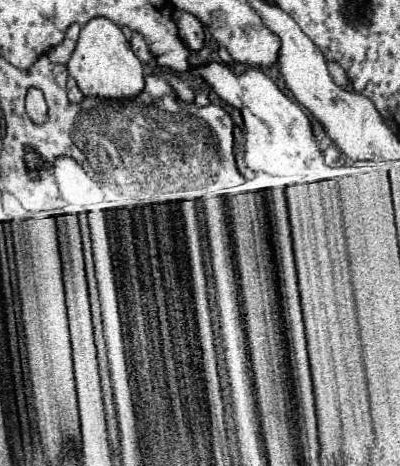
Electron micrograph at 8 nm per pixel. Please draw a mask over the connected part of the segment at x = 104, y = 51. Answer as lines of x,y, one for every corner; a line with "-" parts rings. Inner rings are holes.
94,17
88,21
82,31
78,45
66,65
70,77
76,79
84,95
94,95
102,99
129,99
136,97
144,89
143,64
134,55
128,39
106,17

